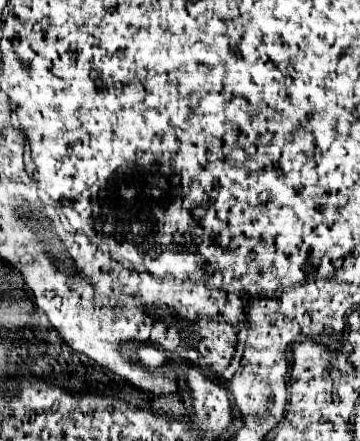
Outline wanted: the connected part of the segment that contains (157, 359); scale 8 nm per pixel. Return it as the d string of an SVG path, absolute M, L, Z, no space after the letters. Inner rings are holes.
M148 343L145 347L145 355L137 355L139 363L150 369L158 368L167 362L167 358L163 355L163 351L156 348L155 345Z

